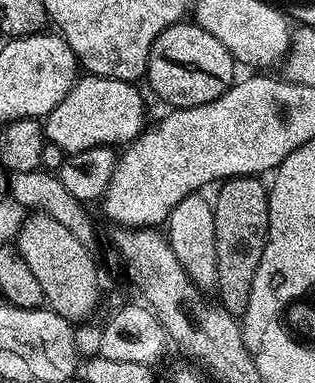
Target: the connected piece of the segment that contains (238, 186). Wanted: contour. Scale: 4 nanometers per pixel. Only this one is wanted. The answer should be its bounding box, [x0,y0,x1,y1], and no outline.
[213,175,269,318]

